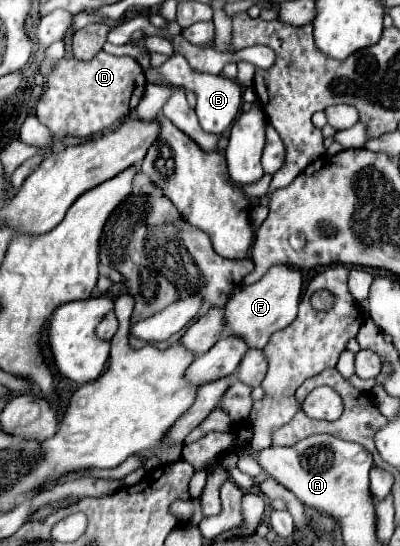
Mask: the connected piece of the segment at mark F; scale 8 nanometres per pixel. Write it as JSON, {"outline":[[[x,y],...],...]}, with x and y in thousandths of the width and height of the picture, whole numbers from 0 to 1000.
{"outline":[[[713,482],[678,489],[643,518],[633,522],[598,522],[578,548],[563,559],[563,584],[568,584],[568,614],[598,614],[618,625],[623,636],[658,639],[673,617],[718,599],[738,577],[748,544],[758,533],[758,500],[738,489],[718,489]]]}

